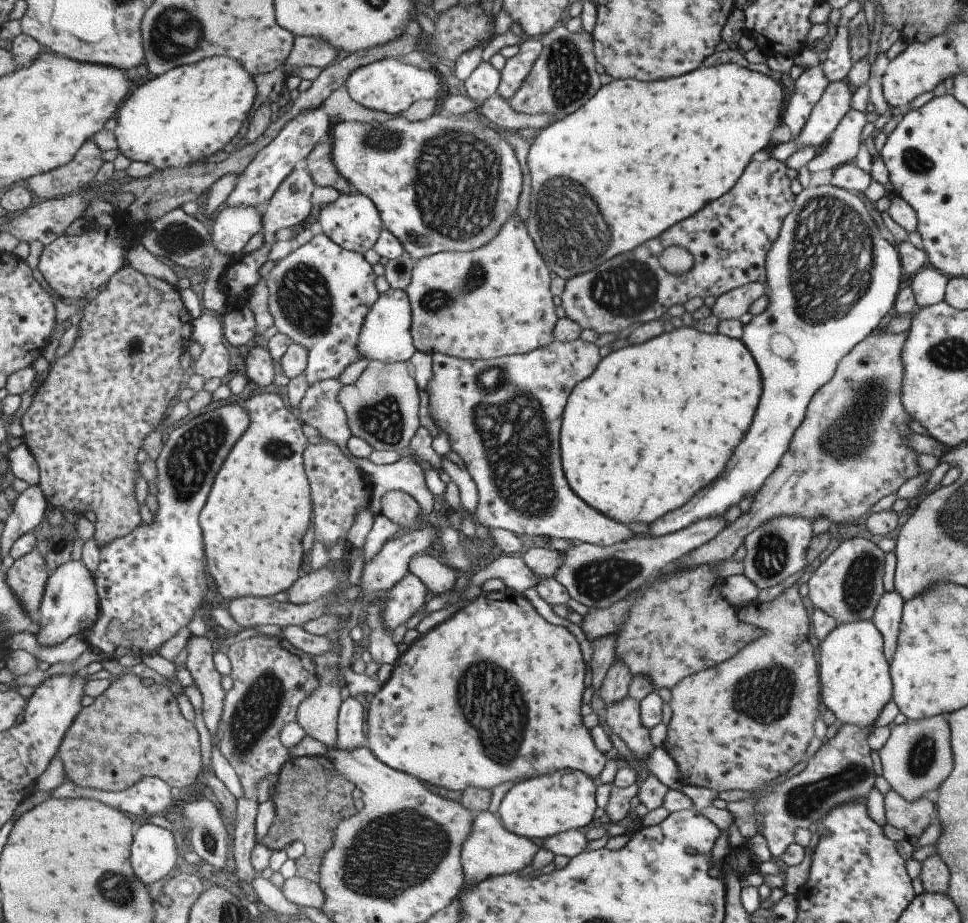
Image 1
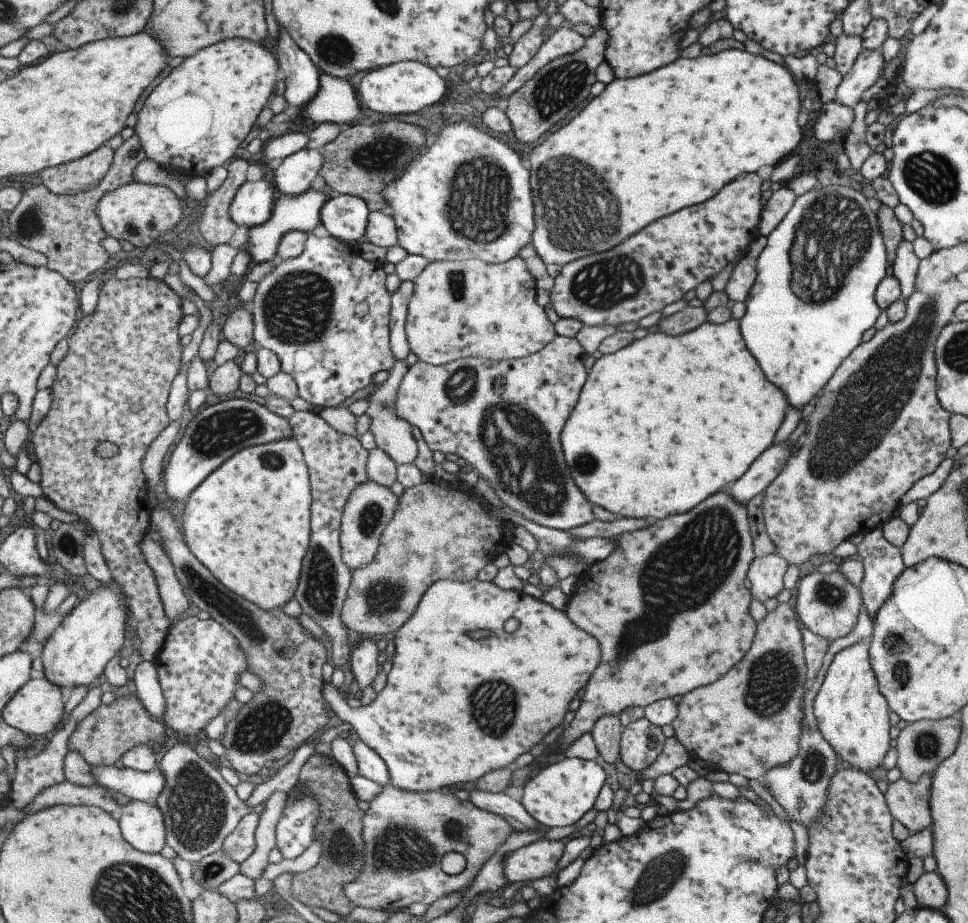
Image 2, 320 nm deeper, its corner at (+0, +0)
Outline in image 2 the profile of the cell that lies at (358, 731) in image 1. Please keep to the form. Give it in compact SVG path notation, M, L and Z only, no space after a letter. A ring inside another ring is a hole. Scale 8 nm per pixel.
M356 740L353 748L358 760L360 775L383 786L391 783L390 770L386 760L366 742Z

